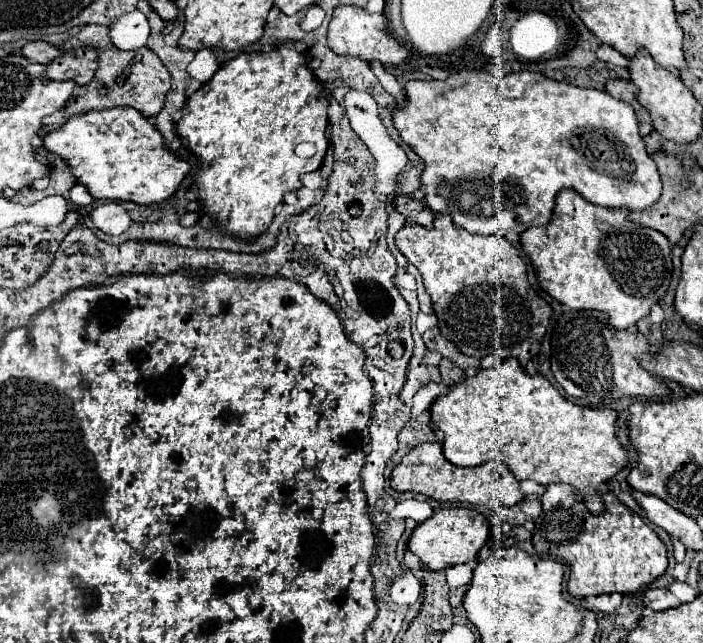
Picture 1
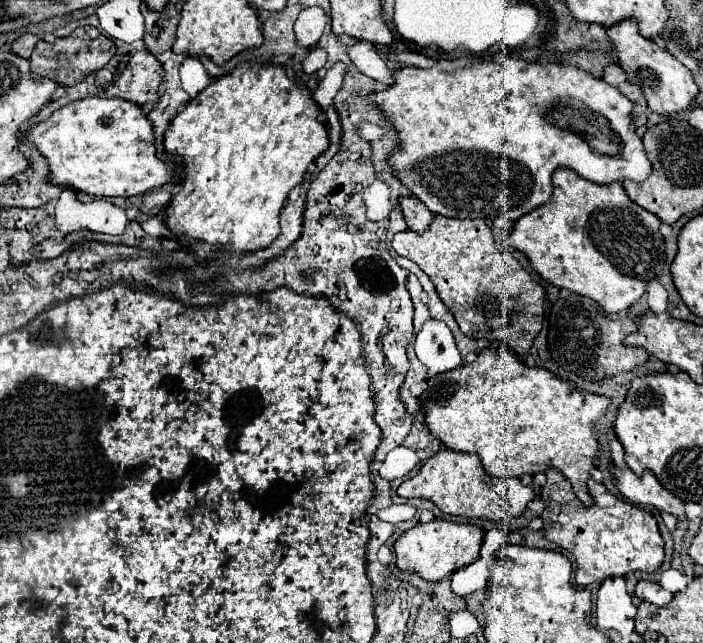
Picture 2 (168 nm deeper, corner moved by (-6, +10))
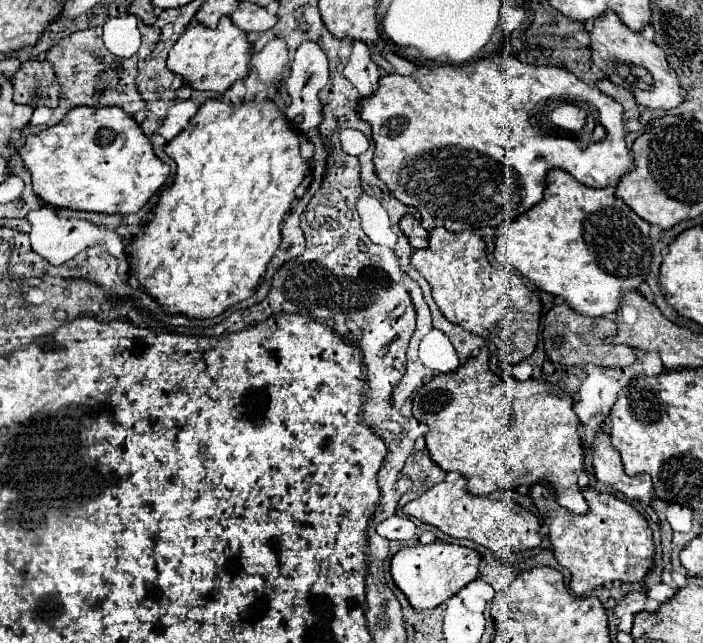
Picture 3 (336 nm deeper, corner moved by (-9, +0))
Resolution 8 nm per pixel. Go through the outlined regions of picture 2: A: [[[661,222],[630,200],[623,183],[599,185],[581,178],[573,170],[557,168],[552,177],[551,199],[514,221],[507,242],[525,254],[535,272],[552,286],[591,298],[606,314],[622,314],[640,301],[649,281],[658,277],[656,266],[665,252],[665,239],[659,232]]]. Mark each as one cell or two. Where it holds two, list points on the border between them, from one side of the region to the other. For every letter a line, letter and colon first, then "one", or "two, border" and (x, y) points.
A: one

